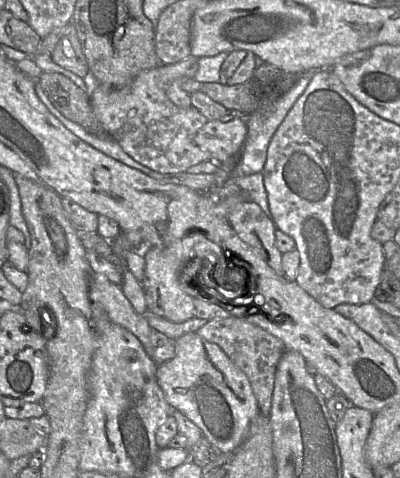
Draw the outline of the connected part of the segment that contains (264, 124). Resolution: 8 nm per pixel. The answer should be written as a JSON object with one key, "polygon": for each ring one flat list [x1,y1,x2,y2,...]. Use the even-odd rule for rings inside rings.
{"polygon":[[296,72,296,73,308,73,308,75,302,77,276,104,270,109,258,109,249,115,245,115,245,121,248,128,247,137,240,152,238,162,234,168,233,176,245,176,255,173,261,173,263,171,266,159,267,150,270,141,276,132,279,125,282,123,294,103,302,95,308,86,312,74,314,72]]}

